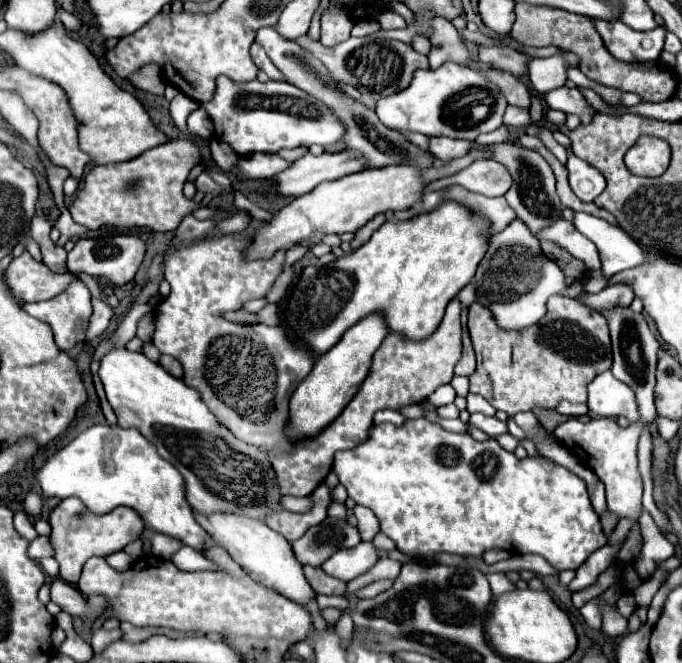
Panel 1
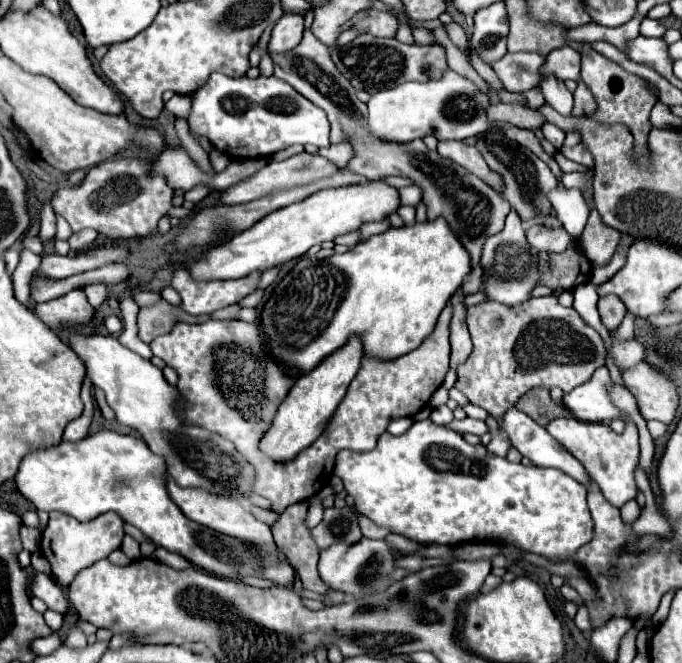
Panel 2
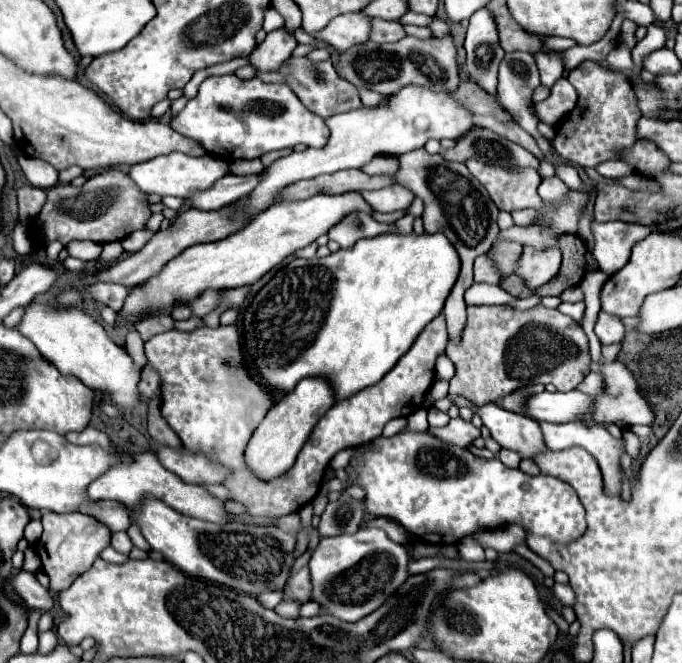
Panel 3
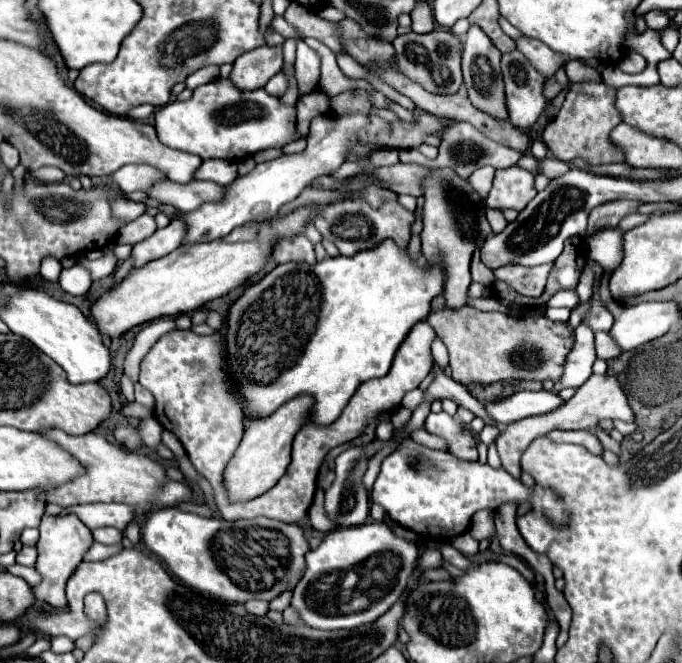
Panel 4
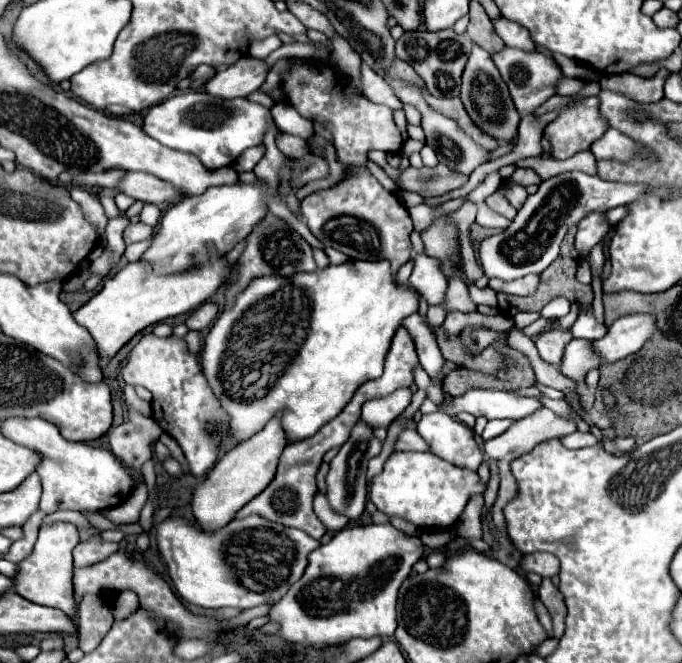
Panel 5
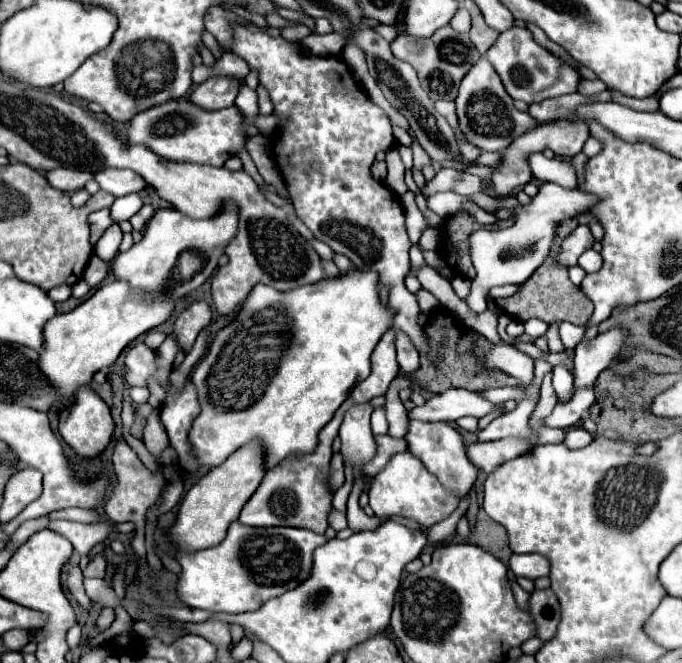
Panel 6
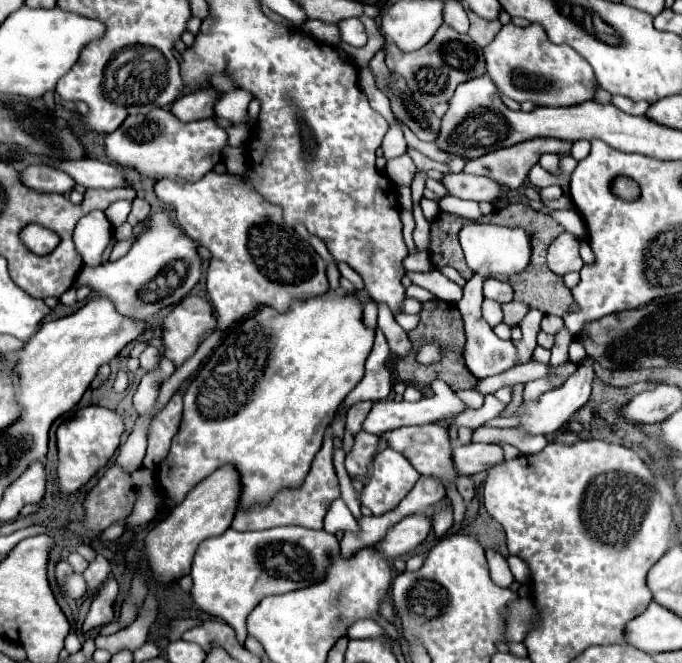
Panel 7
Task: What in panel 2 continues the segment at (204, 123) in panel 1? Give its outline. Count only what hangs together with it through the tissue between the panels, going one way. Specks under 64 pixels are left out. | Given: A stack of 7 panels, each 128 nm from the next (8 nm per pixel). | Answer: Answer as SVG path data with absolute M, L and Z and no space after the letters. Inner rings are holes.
M174 94L170 102L166 102L166 108L174 114L174 116L180 116L184 120L188 120L188 110L190 110L190 98L186 96L180 96L180 94Z

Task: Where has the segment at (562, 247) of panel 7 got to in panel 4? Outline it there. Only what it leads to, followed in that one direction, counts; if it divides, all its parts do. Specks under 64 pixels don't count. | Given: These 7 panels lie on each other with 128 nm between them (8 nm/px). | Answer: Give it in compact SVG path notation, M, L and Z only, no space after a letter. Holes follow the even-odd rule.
M614 200L608 204L600 204L600 208L594 208L588 218L588 236L602 228L614 228L626 214L638 212L640 204L638 200Z

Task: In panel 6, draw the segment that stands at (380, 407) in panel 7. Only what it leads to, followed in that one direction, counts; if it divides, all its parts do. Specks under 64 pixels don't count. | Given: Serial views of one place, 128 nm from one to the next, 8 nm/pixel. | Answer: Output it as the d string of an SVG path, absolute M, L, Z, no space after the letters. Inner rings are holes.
M448 390L444 394L436 394L432 396L422 408L414 408L410 414L410 418L418 418L418 420L428 420L428 422L436 422L436 420L444 420L444 422L456 422L462 416L476 416L482 418L490 412L494 412L498 406L492 404L490 400L484 400L480 396L480 392L472 392L472 390ZM376 408L372 412L372 432L376 436L388 432L388 422L386 422L386 416L384 416L384 408Z

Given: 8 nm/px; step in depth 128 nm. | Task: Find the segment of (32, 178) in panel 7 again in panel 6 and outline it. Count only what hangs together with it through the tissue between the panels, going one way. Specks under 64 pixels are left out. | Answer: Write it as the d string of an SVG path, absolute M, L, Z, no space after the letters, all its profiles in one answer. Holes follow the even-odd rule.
M58 168L58 170L48 172L46 180L62 192L76 192L76 190L84 188L86 182L94 180L94 174L92 172L76 172L76 170L68 170L68 168Z

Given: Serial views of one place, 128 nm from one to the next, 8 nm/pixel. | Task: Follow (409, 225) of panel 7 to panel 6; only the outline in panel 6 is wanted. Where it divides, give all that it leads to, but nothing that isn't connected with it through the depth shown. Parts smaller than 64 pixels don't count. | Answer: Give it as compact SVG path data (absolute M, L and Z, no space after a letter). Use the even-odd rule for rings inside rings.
M412 246L412 250L410 250L410 262L412 262L412 268L410 268L410 274L412 274L412 276L416 276L416 270L428 266L428 262L424 260L422 252L420 252L416 246Z

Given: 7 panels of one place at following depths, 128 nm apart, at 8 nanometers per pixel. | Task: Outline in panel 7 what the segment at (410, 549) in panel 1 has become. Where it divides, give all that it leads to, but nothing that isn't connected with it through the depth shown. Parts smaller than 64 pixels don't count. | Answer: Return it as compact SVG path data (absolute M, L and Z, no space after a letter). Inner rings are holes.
M386 448L374 458L372 478L358 494L362 506L368 506L374 516L394 510L400 500L414 488L420 474L400 452Z

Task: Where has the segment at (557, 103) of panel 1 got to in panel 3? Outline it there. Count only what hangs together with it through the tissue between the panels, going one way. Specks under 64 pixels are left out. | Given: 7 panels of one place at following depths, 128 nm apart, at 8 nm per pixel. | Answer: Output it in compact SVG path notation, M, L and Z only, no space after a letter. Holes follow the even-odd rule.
M536 52L534 56L536 56L542 84L546 88L552 88L556 84L556 80L562 78L562 74L564 74L564 64L560 58L560 52Z

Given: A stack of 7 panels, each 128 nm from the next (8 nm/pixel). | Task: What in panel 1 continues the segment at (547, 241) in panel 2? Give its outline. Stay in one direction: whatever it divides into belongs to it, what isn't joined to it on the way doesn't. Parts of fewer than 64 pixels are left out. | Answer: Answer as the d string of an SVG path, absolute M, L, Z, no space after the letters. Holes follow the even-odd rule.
M556 220L548 228L540 232L538 238L552 240L566 248L574 258L584 260L588 270L600 270L600 258L598 258L598 248L576 230L576 226L568 220Z

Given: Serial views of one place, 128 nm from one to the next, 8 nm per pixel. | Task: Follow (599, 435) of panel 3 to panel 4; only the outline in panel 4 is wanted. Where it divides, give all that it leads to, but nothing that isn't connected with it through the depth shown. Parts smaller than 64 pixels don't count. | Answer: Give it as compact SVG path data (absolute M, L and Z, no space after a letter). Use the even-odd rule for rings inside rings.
M554 430L554 432L548 432L546 434L552 442L556 444L562 444L562 442L570 442L570 444L580 444L584 448L588 448L592 454L596 456L602 456L604 448L602 448L602 442L598 440L598 436L590 430Z

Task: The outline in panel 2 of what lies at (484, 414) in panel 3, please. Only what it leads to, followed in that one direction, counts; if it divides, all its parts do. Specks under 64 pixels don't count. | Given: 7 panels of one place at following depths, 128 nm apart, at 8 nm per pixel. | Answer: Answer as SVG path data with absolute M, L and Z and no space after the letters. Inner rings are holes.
M510 408L510 410L504 414L504 426L502 426L502 428L508 432L508 436L510 436L510 440L512 440L512 446L518 448L518 452L520 452L522 456L530 458L532 464L558 468L558 470L570 474L570 476L572 476L574 480L578 480L580 484L590 486L592 478L588 476L586 468L582 468L582 464L580 464L570 452L566 452L564 446L562 446L560 442L556 442L556 440L548 434L546 428L542 428L540 424L536 424L536 422L534 422L530 416L526 416L524 412L520 412L520 410L516 410L516 408Z

